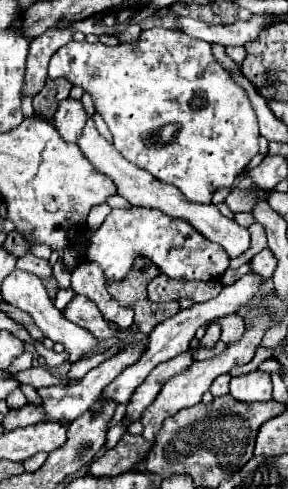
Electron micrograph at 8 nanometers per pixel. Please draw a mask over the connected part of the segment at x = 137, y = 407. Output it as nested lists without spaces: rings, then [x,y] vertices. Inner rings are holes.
[[[188,350],[188,352],[180,354],[178,358],[162,362],[148,374],[148,378],[136,388],[136,392],[132,394],[132,398],[126,406],[126,416],[124,416],[126,426],[130,426],[132,422],[138,422],[142,418],[142,412],[154,402],[154,398],[162,390],[162,384],[166,380],[170,380],[170,376],[176,376],[178,372],[184,372],[194,362],[192,352],[194,350]]]

